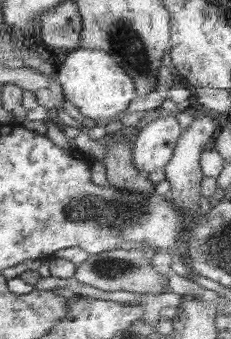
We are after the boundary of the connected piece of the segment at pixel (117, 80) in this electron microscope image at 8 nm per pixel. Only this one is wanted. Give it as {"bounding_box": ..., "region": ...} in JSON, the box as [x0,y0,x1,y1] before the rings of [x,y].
{"bounding_box":[55,46,138,121],"region":[[[83,46],[67,54],[55,72],[62,85],[66,101],[78,108],[84,117],[92,120],[113,121],[122,115],[138,96],[136,83],[131,74],[112,54],[103,50],[87,49]]]}

